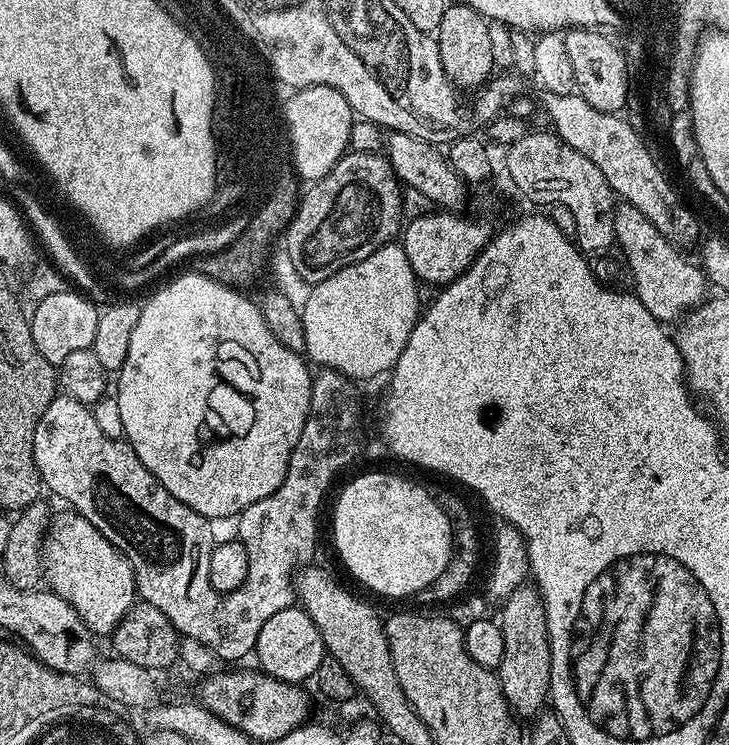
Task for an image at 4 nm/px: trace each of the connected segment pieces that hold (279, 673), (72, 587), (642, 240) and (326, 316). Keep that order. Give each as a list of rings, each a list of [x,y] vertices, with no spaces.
[[[299,606],[278,610],[274,618],[269,618],[266,626],[262,626],[258,634],[258,642],[254,649],[254,660],[260,663],[257,664],[259,671],[274,677],[275,680],[298,685],[303,685],[315,677],[325,655],[322,634],[318,634],[318,626],[314,626],[312,619]]]
[[[64,510],[46,532],[42,544],[43,575],[46,584],[57,592],[86,622],[97,637],[111,637],[123,618],[137,603],[136,575],[130,562],[86,518]]]
[[[623,202],[617,203],[614,208],[614,234],[620,254],[630,265],[633,293],[656,320],[664,324],[677,321],[705,299],[708,283],[703,269],[680,254],[681,249],[670,243],[656,229],[654,222],[642,214],[642,210]]]
[[[393,242],[383,244],[370,258],[362,258],[362,262],[354,262],[326,278],[322,282],[311,285],[307,289],[308,297],[302,300],[302,326],[306,330],[306,346],[304,352],[313,365],[321,369],[333,368],[343,376],[349,376],[354,382],[372,380],[375,376],[391,373],[395,368],[402,350],[406,350],[406,342],[410,342],[410,334],[414,330],[422,311],[420,292],[414,270],[410,266],[410,258],[406,258],[403,247]]]

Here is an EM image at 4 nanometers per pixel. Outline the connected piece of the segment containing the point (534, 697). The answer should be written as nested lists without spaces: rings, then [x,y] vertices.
[[[525,582],[499,605],[498,623],[502,630],[502,662],[498,669],[502,694],[517,717],[539,716],[552,690],[552,651],[546,626],[546,610],[540,591]]]

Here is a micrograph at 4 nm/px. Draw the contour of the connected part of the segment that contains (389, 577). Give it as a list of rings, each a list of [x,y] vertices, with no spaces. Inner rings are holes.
[[[392,472],[356,476],[341,490],[332,512],[332,540],[349,574],[380,596],[415,597],[446,570],[454,551],[452,521],[445,514],[443,503],[437,497],[435,500],[422,485]]]

